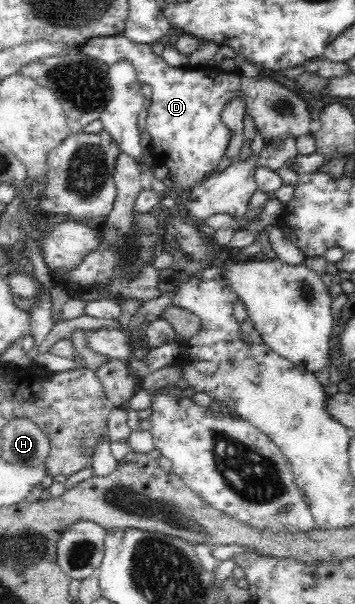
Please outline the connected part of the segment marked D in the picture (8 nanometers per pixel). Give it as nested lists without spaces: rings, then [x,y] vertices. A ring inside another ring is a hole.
[[[123,35],[118,37],[94,37],[89,39],[88,43],[81,46],[80,51],[86,55],[102,61],[104,63],[113,64],[124,58],[128,62],[132,62],[132,66],[136,68],[138,82],[142,85],[148,85],[152,88],[153,97],[151,99],[152,106],[147,111],[146,129],[148,137],[150,137],[150,145],[148,150],[152,153],[156,165],[164,165],[168,168],[168,177],[174,185],[182,185],[183,189],[192,187],[198,184],[199,179],[203,175],[207,175],[214,169],[225,156],[226,149],[232,140],[232,131],[223,121],[223,112],[225,108],[232,104],[235,100],[244,104],[244,115],[242,118],[247,118],[252,121],[257,134],[264,140],[265,146],[270,146],[273,142],[278,142],[284,135],[298,141],[305,135],[312,135],[315,127],[318,125],[310,112],[307,101],[302,99],[297,92],[288,89],[266,75],[256,75],[256,77],[245,77],[244,71],[239,69],[208,71],[206,66],[184,66],[172,67],[166,63],[166,60],[161,55],[156,55],[151,50],[151,44],[132,43]]]

